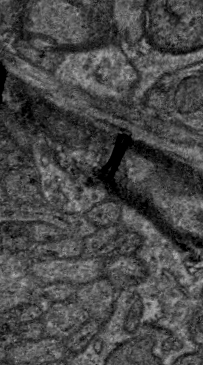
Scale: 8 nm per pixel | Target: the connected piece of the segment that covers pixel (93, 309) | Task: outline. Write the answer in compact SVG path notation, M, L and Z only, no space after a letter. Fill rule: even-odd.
M102 276L77 286L72 299L88 312L90 319L105 323L113 312L117 292L108 278Z

